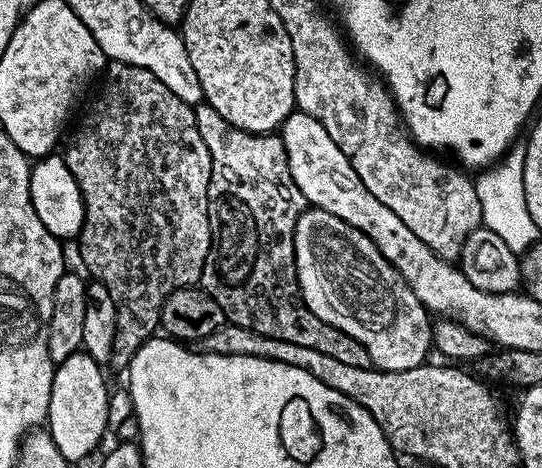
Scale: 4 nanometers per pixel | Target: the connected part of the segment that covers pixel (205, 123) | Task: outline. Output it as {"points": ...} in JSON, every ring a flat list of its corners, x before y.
{"points":[[201,101,195,104,194,110,196,113,198,133,202,133,202,141,206,141,206,149,210,149,210,161,212,162,210,185,208,186,208,216,210,217,210,229,212,230,212,244,210,245,208,256,204,262,204,268,200,274,202,290,210,297,214,297,214,301,218,301,218,305,224,311,225,320,229,323,237,323,246,329,250,329,254,333,262,333,266,337,278,337,282,341,294,341,294,345,306,345,306,349,318,349,318,353,326,353,326,357,335,357,337,361,343,361,346,365,354,365,354,369,371,367,372,358,370,357,370,353,366,353,366,349,361,343,354,341,354,337,342,333,338,328,322,322,304,304,303,299,300,297,298,284,296,282,296,254,294,253,294,233,292,230,296,228,298,217,306,210,306,204,304,195,298,189,298,185,294,185,294,177,290,177,290,165,286,157,283,138,276,133,252,135,248,131,238,129,234,125,230,125,230,121,218,117,216,110,207,101]]}

